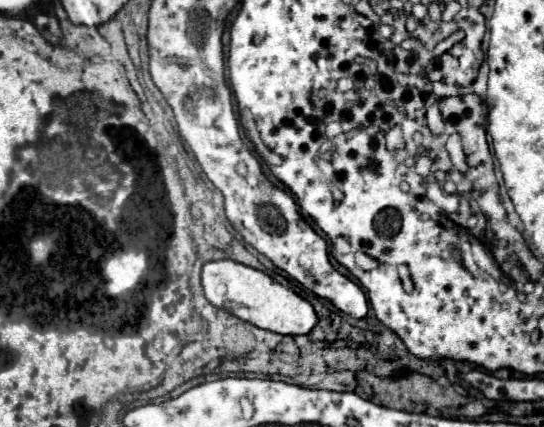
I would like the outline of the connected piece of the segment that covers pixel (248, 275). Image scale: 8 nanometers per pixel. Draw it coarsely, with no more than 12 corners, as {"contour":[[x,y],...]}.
{"contour":[[232,259],[202,267],[206,299],[280,335],[308,335],[314,307]]}

